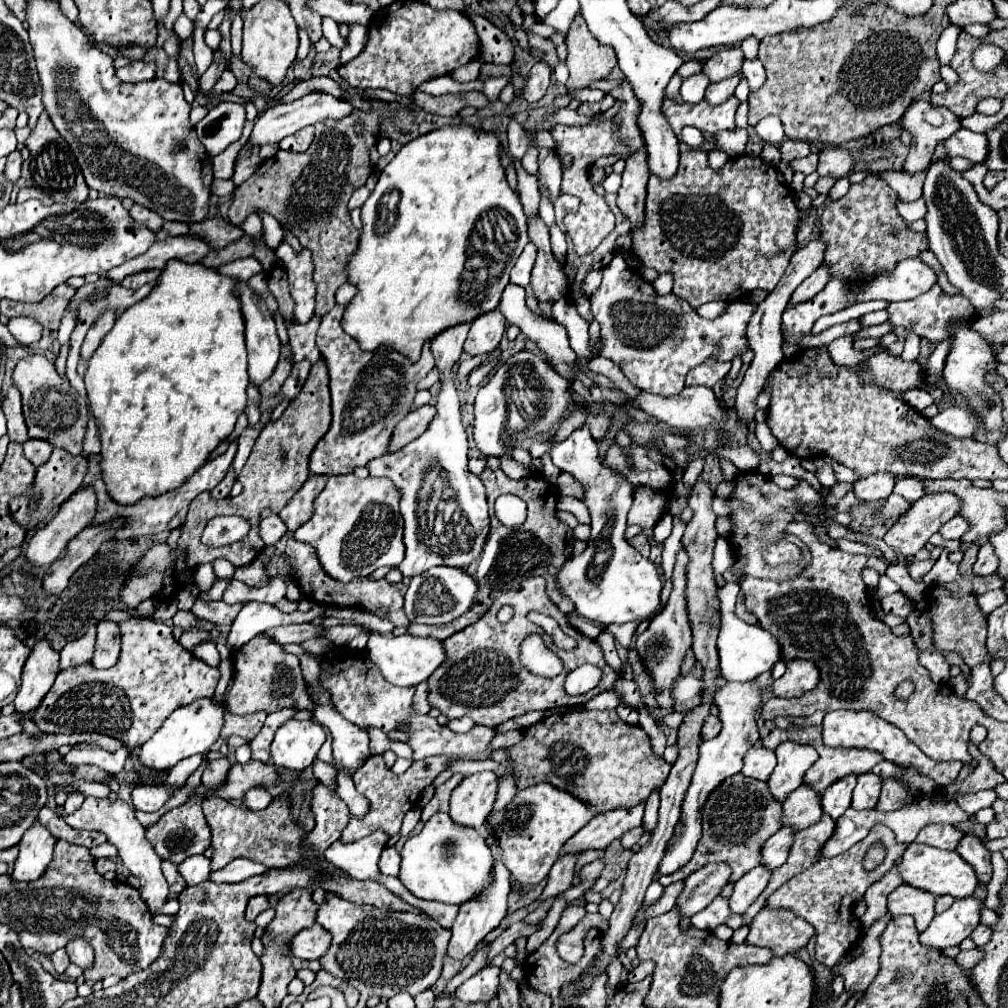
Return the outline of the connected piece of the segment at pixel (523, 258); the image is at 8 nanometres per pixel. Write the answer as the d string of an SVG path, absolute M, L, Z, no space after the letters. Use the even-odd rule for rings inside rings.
M528 243L510 273L510 281L520 287L526 287L530 283L530 271L534 267L534 261L536 261L536 247L532 243Z

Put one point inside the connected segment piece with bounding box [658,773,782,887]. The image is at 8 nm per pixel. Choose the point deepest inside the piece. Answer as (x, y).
(740, 815)

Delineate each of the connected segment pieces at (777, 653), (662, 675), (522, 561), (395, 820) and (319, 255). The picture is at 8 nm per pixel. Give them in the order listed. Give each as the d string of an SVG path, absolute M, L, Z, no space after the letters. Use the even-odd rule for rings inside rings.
M726 583L716 593L720 599L720 607L722 607L722 627L720 627L720 637L718 637L718 651L720 651L722 677L728 681L744 683L744 681L756 679L758 675L770 671L778 661L782 661L782 647L778 647L778 639L774 639L774 635L770 635L766 629L748 625L734 615L734 603L736 603L738 591L740 591L740 585Z
M682 549L682 551L678 553L678 557L676 557L674 575L672 575L674 589L672 589L672 595L670 595L670 601L668 601L666 609L650 621L650 627L648 627L644 633L640 633L640 635L636 637L636 651L638 651L638 655L642 657L644 665L650 669L652 677L654 677L656 689L672 687L672 685L674 685L674 681L676 681L678 675L680 675L682 657L684 657L686 651L692 647L692 629L690 629L690 623L688 623L688 609L686 609L686 599L684 599L686 563L688 563L688 557L686 557L686 551Z
M488 467L480 473L480 479L486 487L486 497L488 497L488 507L490 507L490 535L486 539L486 547L482 549L482 555L478 555L478 559L474 561L474 565L470 567L462 567L462 571L470 573L474 577L474 581L478 583L478 595L474 599L474 607L470 607L470 611L446 625L410 625L408 633L416 635L416 637L434 637L434 639L448 639L450 635L462 631L464 627L472 625L474 621L478 621L488 607L492 605L492 601L502 595L504 591L508 591L512 585L516 585L518 581L532 577L532 575L540 575L546 579L546 591L550 601L562 611L562 613L570 613L574 611L574 605L570 603L568 597L562 597L562 593L558 591L556 585L556 573L558 567L572 555L572 545L574 545L574 537L572 531L568 529L568 525L564 525L558 517L556 517L556 503L558 503L558 489L548 483L540 473L532 471L528 477L512 481L504 475L502 469L490 471ZM510 493L520 497L526 505L528 505L528 517L526 521L518 527L518 529L510 529L504 527L496 515L494 515L494 501L496 497Z
M508 731L508 733L502 733L502 735L496 735L496 739L490 743L490 749L488 751L482 751L482 755L466 755L466 757L432 757L432 759L424 759L424 761L416 761L412 763L402 775L394 775L386 765L384 765L384 759L380 755L372 755L364 761L364 765L354 773L354 785L356 789L370 801L370 813L364 817L364 819L352 819L350 817L350 823L348 827L344 829L342 833L342 841L344 843L350 843L350 841L356 841L360 837L366 837L370 835L374 829L382 829L386 831L390 837L396 835L400 831L400 825L402 825L402 819L404 819L404 813L410 811L418 797L420 797L420 791L424 787L428 787L452 761L456 759L464 759L464 761L480 761L480 759L486 759L490 757L490 751L494 749L502 749L502 747L512 747L516 743L522 741L522 731Z
M372 101L372 111L362 113L354 111L342 121L324 121L316 125L314 143L306 153L286 153L278 151L272 159L264 161L248 181L244 181L234 191L234 201L228 209L228 221L232 225L242 225L248 215L264 211L270 213L292 231L304 249L312 251L314 259L314 283L316 283L316 315L328 313L334 303L336 289L346 281L346 263L358 247L360 231L352 225L348 213L348 201L354 189L362 187L372 175L378 151L374 129L380 125L380 117L392 117L400 121L402 129L414 125L410 111L404 111L400 103ZM386 107L386 109L380 109ZM356 123L362 123L362 131L354 129Z

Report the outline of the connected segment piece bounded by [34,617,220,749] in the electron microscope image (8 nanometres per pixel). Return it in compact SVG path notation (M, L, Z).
M130 617L120 624L122 628L122 645L118 663L110 669L94 669L92 665L72 667L58 673L50 693L44 697L42 705L34 713L34 723L42 733L84 733L94 731L120 739L126 747L144 745L166 721L166 717L194 699L212 697L220 671L202 663L192 653L188 653L172 637L172 629L162 621L150 617Z

